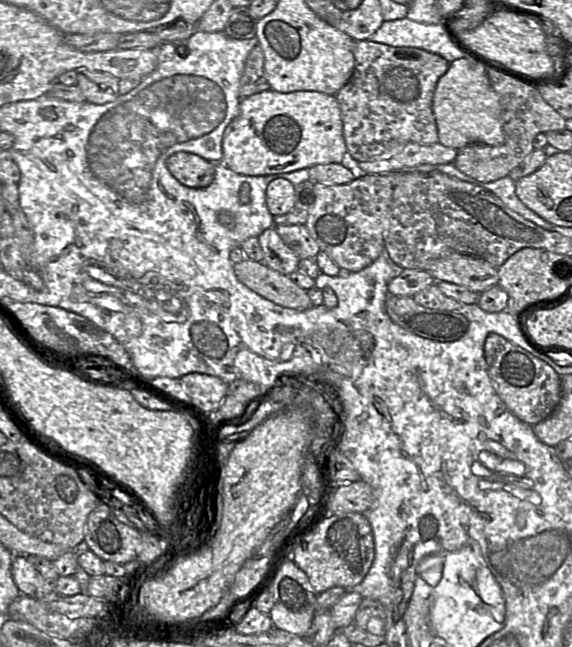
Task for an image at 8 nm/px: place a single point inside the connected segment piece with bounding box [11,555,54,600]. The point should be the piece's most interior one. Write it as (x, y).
(28, 580)

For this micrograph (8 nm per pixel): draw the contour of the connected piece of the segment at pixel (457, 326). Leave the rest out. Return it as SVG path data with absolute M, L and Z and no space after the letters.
M388 294L385 310L400 327L434 341L457 341L469 327L468 319L461 312L426 308L408 296Z

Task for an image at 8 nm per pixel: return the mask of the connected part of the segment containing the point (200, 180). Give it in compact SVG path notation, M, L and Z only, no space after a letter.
M186 151L173 153L166 161L171 175L182 185L190 188L203 188L214 179L215 164Z

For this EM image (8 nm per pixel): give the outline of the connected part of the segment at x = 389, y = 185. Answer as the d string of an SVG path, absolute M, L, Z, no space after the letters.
M403 171L365 173L347 184L315 182L315 200L305 225L320 250L327 253L340 269L358 272L374 262L382 253L385 247L385 232L388 230L393 210L394 190L400 183L403 186Z

